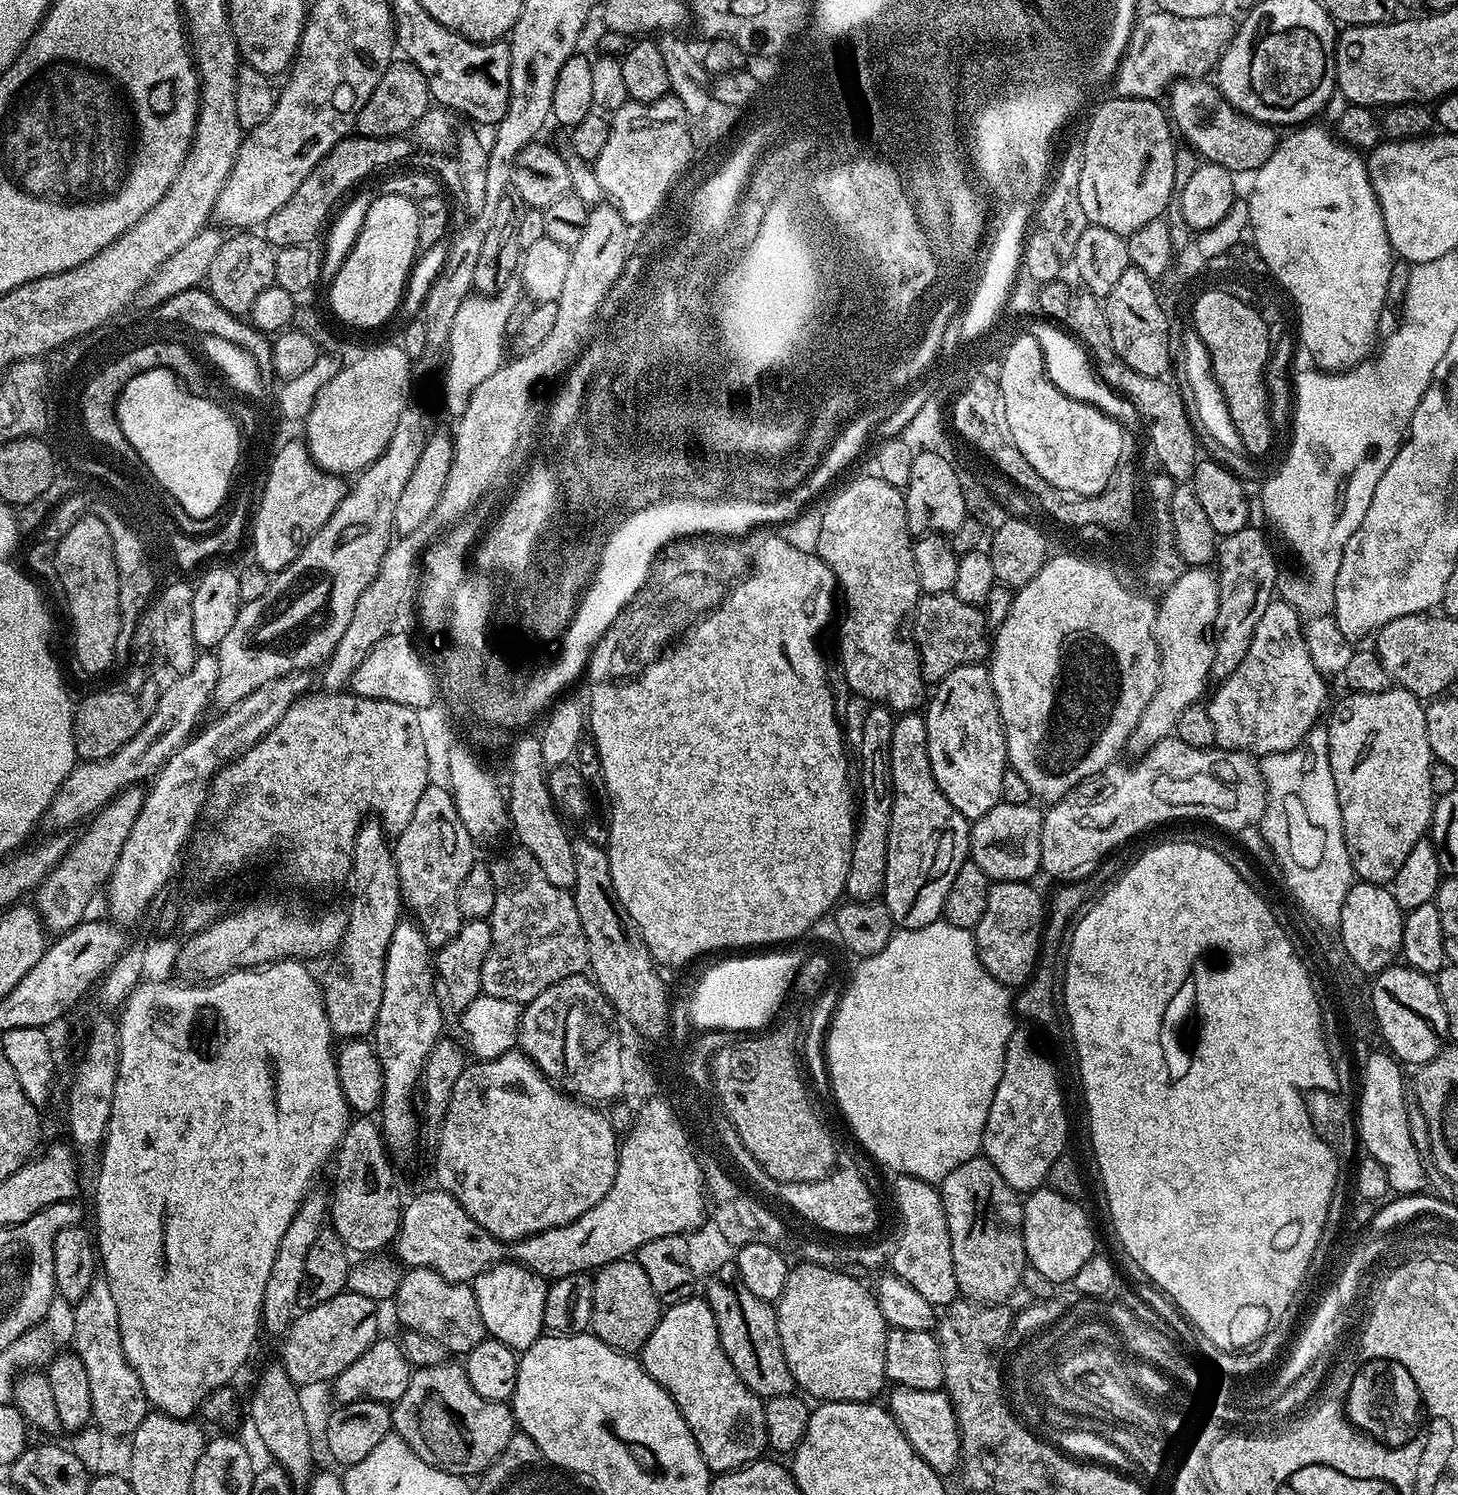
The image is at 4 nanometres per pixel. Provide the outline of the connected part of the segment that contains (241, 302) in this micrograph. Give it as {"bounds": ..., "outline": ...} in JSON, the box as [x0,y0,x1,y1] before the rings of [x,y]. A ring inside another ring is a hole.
{"bounds":[206,230,277,318],"outline":[[[240,230],[229,235],[218,250],[218,254],[214,254],[214,262],[210,262],[206,290],[216,299],[218,306],[222,306],[222,310],[241,318],[247,317],[258,294],[275,285],[276,254],[277,249],[272,247],[272,243],[255,231]]]}

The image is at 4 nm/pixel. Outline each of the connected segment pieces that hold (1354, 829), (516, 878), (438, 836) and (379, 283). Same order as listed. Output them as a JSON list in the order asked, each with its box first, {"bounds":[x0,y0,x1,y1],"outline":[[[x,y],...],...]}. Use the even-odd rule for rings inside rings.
[{"bounds":[1326,686,1434,885],"outline":[[[1393,686],[1375,692],[1374,694],[1366,694],[1365,692],[1348,692],[1336,704],[1336,709],[1331,712],[1326,720],[1328,730],[1328,757],[1330,758],[1330,770],[1334,774],[1334,786],[1338,794],[1338,806],[1342,814],[1342,830],[1344,831],[1344,841],[1346,842],[1346,850],[1350,854],[1350,862],[1352,863],[1353,873],[1361,881],[1370,884],[1387,885],[1398,874],[1402,862],[1406,862],[1406,857],[1410,855],[1410,850],[1414,850],[1414,846],[1422,839],[1425,839],[1426,833],[1429,831],[1432,822],[1432,805],[1434,803],[1434,795],[1431,788],[1431,766],[1434,761],[1430,745],[1426,740],[1426,714],[1425,705],[1419,696],[1410,694],[1404,688]]]},{"bounds":[481,846,588,1004],"outline":[[[522,846],[492,862],[490,870],[495,900],[488,919],[491,946],[482,966],[481,993],[527,1004],[562,978],[583,975],[588,968],[588,947],[571,893],[554,886]]]},{"bounds":[392,783,474,950],"outline":[[[429,783],[428,789],[418,798],[418,806],[414,806],[414,814],[410,818],[410,826],[402,830],[395,837],[392,857],[396,860],[396,869],[400,879],[400,895],[406,901],[406,908],[410,911],[411,919],[415,920],[424,932],[424,938],[429,949],[439,950],[443,944],[450,942],[454,934],[458,934],[462,923],[462,917],[458,910],[458,886],[462,886],[462,878],[470,874],[474,863],[472,857],[474,851],[473,840],[466,832],[466,828],[459,818],[455,806],[453,793],[443,784]]]},{"bounds":[330,195,418,328],"outline":[[[377,195],[366,210],[361,232],[342,261],[336,276],[330,280],[332,285],[332,312],[344,324],[352,328],[376,328],[384,324],[396,312],[400,299],[404,296],[404,287],[408,284],[408,275],[412,272],[412,263],[418,255],[418,210],[416,201],[400,195]]]}]

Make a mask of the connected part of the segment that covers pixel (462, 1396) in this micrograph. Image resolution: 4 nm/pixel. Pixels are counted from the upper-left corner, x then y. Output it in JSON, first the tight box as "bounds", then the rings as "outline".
{"bounds":[392,1363,514,1478],"outline":[[[452,1363],[413,1371],[406,1394],[392,1408],[392,1426],[395,1435],[401,1436],[422,1462],[446,1474],[476,1478],[506,1450],[514,1431],[514,1417],[507,1403],[490,1402],[477,1394],[463,1367]]]}

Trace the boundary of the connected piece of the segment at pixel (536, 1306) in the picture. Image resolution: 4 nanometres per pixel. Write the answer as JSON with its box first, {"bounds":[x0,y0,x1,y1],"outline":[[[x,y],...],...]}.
{"bounds":[472,1262,548,1350],"outline":[[[515,1262],[493,1264],[477,1276],[472,1284],[484,1331],[491,1339],[500,1340],[513,1350],[529,1348],[545,1331],[544,1311],[548,1284],[544,1277]]]}

